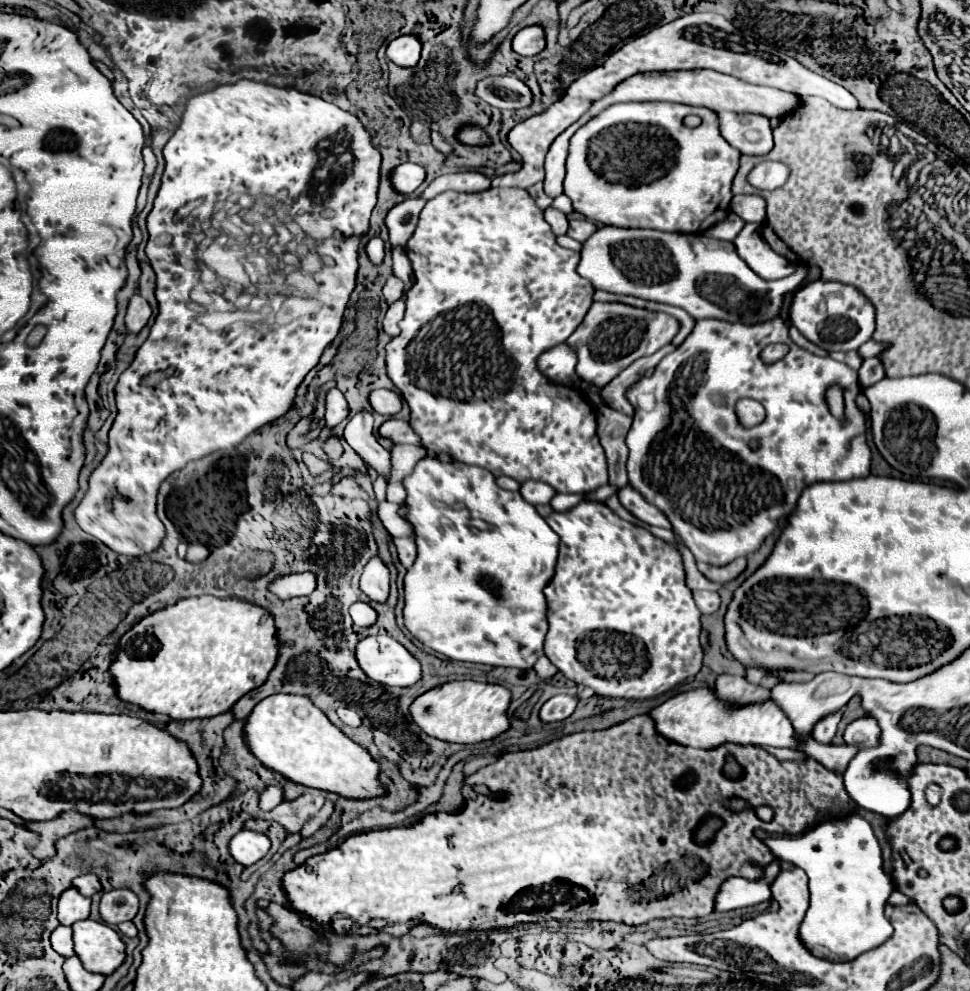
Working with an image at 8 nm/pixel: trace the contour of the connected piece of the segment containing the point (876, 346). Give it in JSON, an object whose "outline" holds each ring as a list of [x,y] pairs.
{"outline":[[[868,341],[864,343],[864,347],[860,347],[860,355],[866,359],[866,357],[876,357],[880,355],[880,351],[884,351],[884,347],[888,347],[886,343],[878,343],[878,341]]]}

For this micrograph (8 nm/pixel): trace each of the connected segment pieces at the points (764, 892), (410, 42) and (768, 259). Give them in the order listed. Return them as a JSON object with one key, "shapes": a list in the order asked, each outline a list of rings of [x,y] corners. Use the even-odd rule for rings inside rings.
{"shapes":[[[[768,873],[760,883],[752,883],[742,877],[732,877],[724,881],[720,893],[716,895],[716,911],[732,911],[740,907],[758,905],[762,901],[770,901],[770,883],[776,879],[778,873]]],[[[402,35],[400,39],[390,41],[386,49],[386,59],[404,69],[414,67],[420,59],[420,41],[416,41],[414,35]]],[[[746,223],[746,227],[736,235],[734,247],[740,259],[764,279],[780,279],[790,275],[794,265],[786,261],[782,255],[772,251],[772,247],[762,237],[762,225]]]]}

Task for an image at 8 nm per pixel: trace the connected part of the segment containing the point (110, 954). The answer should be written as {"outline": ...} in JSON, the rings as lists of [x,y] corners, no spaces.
{"outline":[[[82,919],[74,921],[72,929],[74,951],[88,971],[110,975],[124,961],[126,945],[110,925]]]}

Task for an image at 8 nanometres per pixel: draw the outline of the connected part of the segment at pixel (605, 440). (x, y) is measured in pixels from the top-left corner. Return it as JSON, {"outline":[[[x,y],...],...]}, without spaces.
{"outline":[[[600,407],[596,411],[598,419],[598,437],[600,445],[604,447],[606,461],[608,461],[608,473],[610,473],[610,483],[616,487],[624,487],[628,483],[626,477],[626,433],[630,431],[632,417],[614,411],[610,407]]]}

